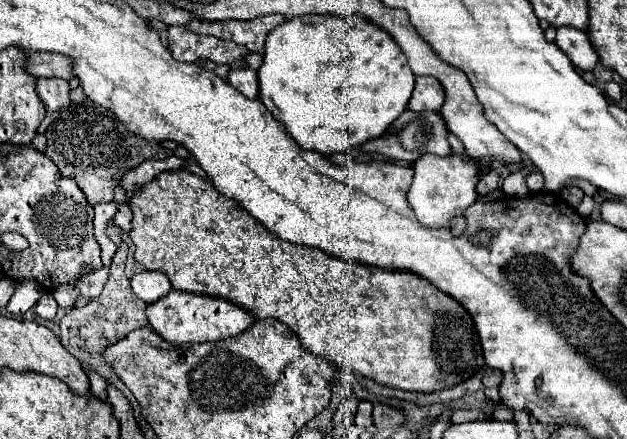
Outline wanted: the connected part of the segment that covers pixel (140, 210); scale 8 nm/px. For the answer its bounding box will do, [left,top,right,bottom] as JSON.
[130,170,484,392]

